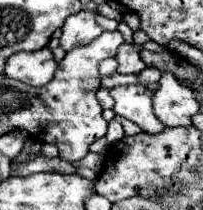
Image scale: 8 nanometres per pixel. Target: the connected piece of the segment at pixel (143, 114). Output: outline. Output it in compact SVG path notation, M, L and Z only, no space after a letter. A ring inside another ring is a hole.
M139 84L115 86L111 88L115 100L113 112L139 124L149 134L161 134L167 126L153 112L153 90L147 90Z

